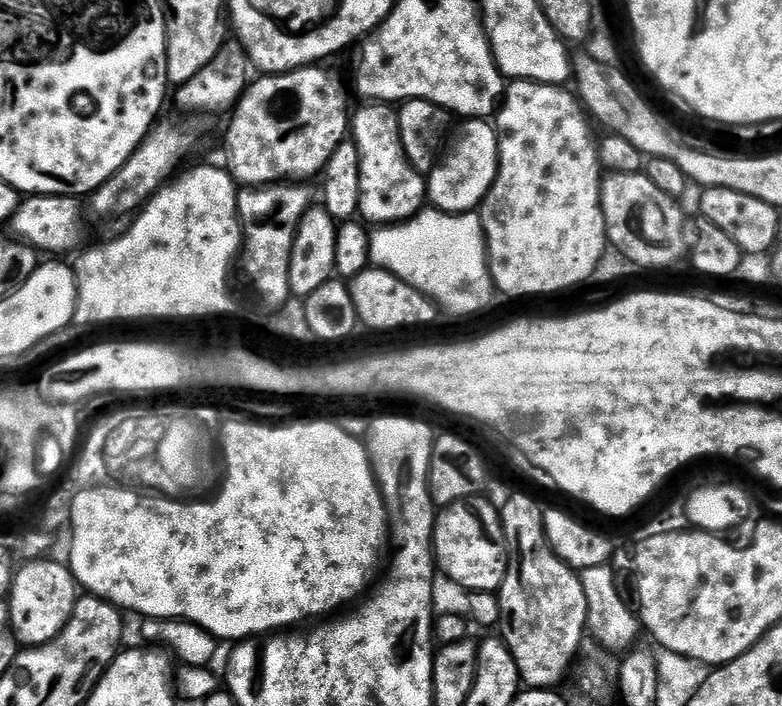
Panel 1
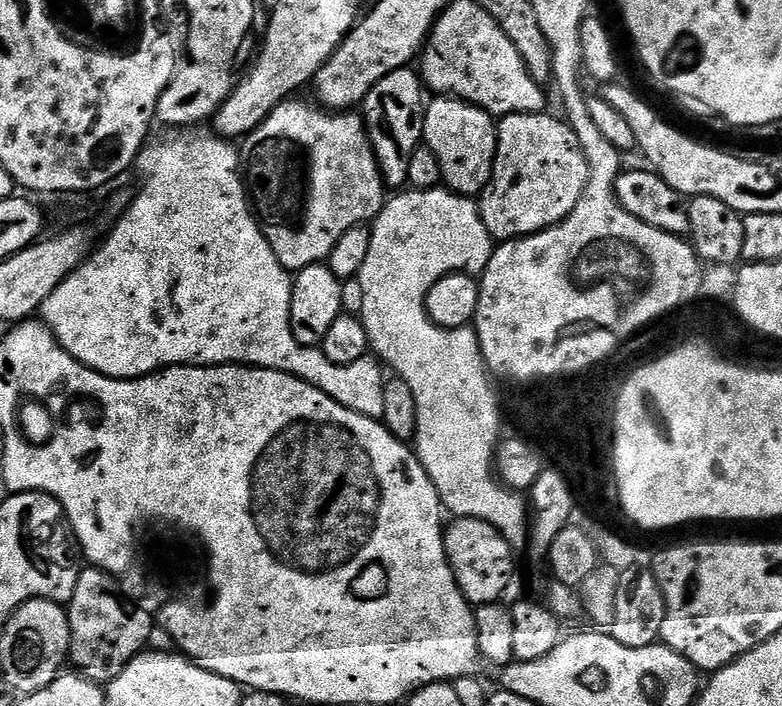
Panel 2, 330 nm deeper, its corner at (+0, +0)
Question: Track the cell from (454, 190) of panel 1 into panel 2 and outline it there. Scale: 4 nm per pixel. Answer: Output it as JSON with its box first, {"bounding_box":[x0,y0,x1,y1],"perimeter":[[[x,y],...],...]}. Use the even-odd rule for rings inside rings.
{"bounding_box":[423,94,497,198],"perimeter":[[[440,94],[432,99],[427,101],[424,110],[423,143],[434,154],[434,158],[438,158],[443,183],[451,191],[459,192],[460,195],[469,198],[479,197],[492,177],[492,163],[496,157],[497,121],[485,108],[480,108],[474,103],[469,103],[451,94]]]}

